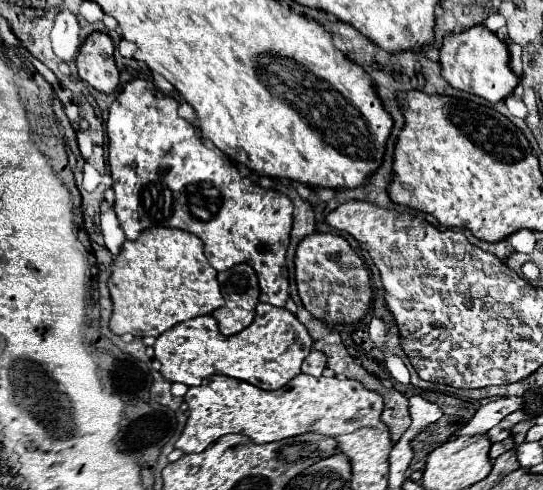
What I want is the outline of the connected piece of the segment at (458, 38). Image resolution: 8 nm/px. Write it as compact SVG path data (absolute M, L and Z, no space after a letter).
M473 25L461 33L447 33L443 37L441 53L441 75L443 79L459 89L473 95L479 95L491 103L503 101L507 95L513 93L519 79L509 67L509 49L495 33L491 33L483 25Z

